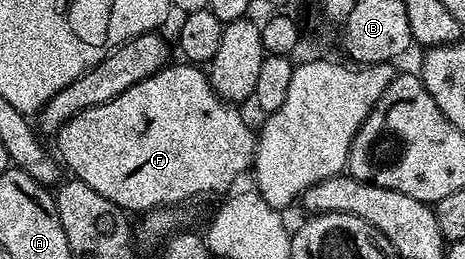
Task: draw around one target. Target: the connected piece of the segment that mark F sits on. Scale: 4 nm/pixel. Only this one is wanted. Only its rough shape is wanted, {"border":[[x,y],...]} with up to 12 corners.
{"border":[[170,63],[55,152],[126,213],[220,197],[257,132]]}

